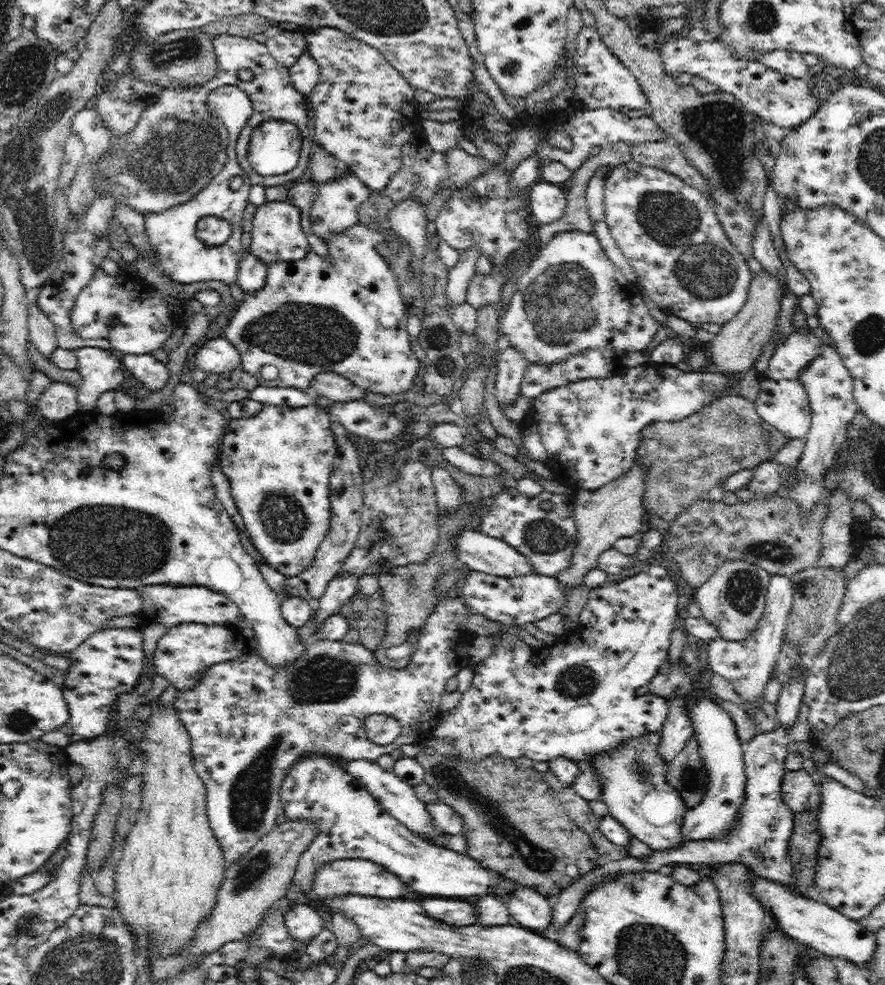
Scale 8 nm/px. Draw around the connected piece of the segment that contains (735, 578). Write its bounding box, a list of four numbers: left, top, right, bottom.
[694,560,772,640]

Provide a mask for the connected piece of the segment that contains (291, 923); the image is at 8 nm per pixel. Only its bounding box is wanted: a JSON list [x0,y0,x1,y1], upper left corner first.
[285,904,323,944]

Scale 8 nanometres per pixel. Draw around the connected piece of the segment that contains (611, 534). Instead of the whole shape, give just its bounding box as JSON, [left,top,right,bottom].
[554,461,646,592]

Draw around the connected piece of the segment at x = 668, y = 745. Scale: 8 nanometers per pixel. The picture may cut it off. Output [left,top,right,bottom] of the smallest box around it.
[656,697,694,764]

